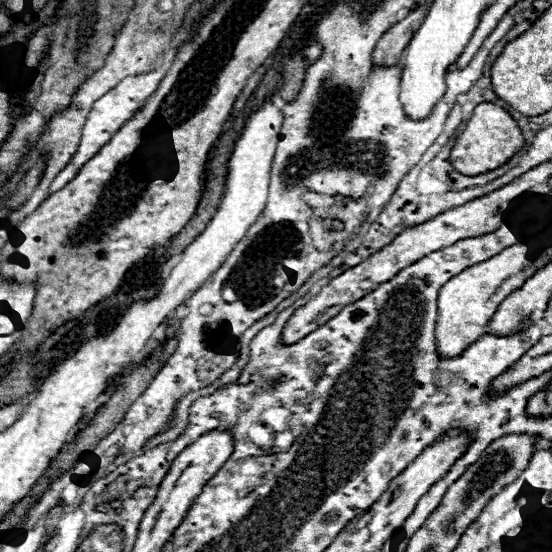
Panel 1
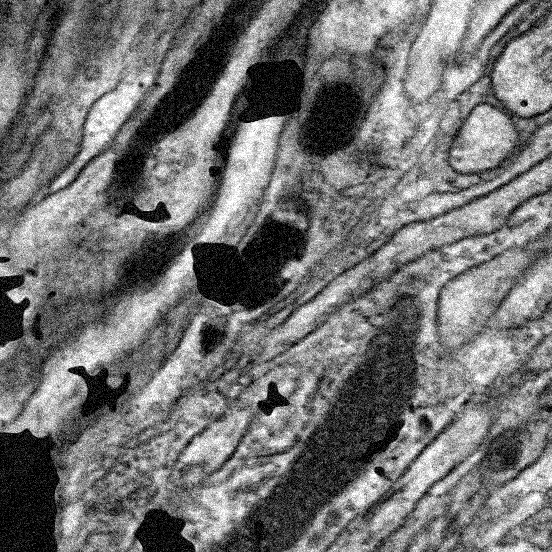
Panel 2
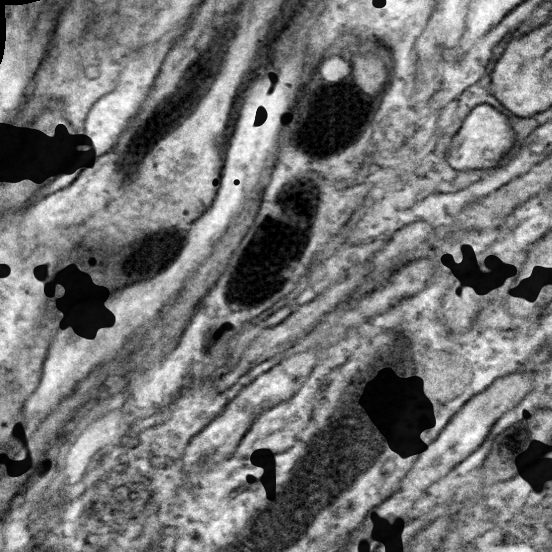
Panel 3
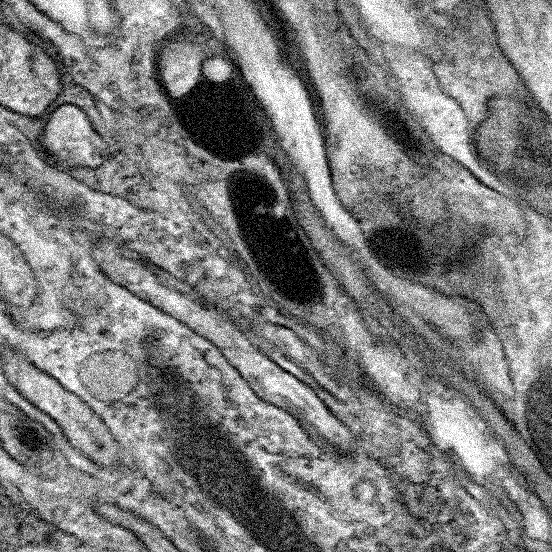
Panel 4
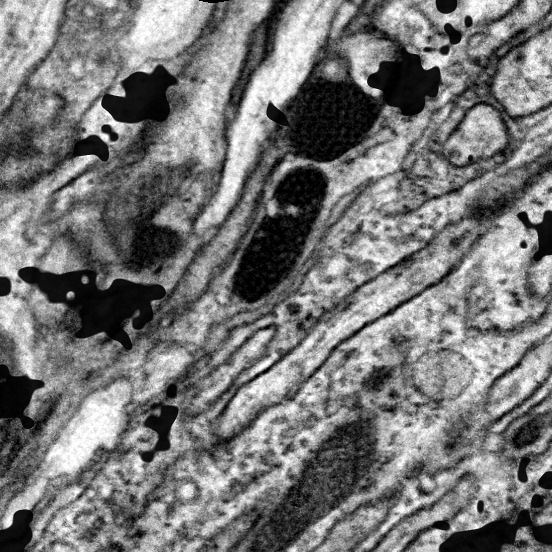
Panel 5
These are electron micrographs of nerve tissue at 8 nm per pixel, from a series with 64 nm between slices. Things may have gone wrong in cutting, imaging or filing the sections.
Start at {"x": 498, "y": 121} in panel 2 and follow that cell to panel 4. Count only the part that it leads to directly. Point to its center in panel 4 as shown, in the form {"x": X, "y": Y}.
{"x": 67, "y": 136}

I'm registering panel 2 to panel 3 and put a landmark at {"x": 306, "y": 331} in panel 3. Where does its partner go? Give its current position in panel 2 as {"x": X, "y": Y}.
{"x": 306, "y": 331}

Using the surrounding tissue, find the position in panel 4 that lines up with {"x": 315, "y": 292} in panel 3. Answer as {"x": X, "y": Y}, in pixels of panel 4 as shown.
{"x": 236, "y": 292}

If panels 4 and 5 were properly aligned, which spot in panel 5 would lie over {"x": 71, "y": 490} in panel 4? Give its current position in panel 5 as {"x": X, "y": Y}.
{"x": 480, "y": 490}

